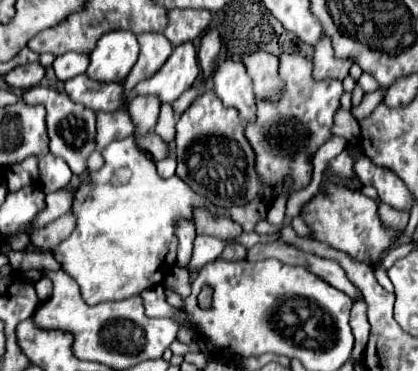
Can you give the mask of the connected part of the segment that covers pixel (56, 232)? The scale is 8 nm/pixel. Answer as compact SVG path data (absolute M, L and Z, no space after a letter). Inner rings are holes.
M63 215L59 219L55 219L51 225L47 225L41 231L35 231L31 235L31 245L39 251L53 251L67 235L71 235L71 231L75 229L75 219L73 215Z

